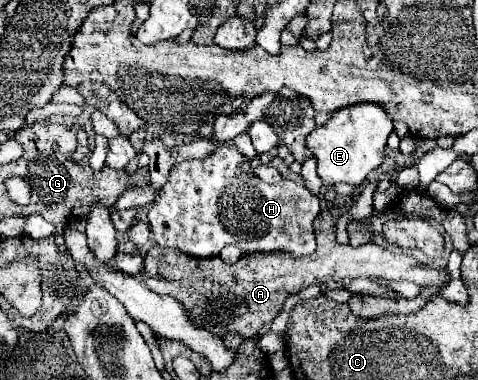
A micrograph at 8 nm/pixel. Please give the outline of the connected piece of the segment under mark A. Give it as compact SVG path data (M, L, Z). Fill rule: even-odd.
M325 204L317 216L313 230L317 238L317 250L309 258L293 260L285 254L247 254L237 264L225 264L221 258L191 258L177 249L154 246L147 250L143 262L143 280L145 284L163 296L173 296L183 302L185 312L199 328L213 332L217 338L225 334L237 334L241 338L257 336L267 322L273 322L281 312L287 296L297 294L299 290L311 284L323 284L325 288L337 288L341 280L353 278L383 278L383 280L411 280L419 286L445 286L449 274L443 270L433 270L419 264L413 256L393 254L377 244L369 246L341 246L335 240L335 222L341 216L337 204ZM189 288L205 288L203 294L191 294Z

